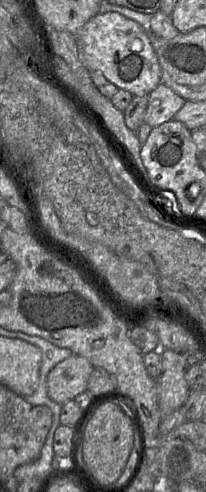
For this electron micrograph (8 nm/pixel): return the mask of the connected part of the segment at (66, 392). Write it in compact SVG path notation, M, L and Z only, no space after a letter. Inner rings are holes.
M73 354L56 364L47 377L49 397L61 406L87 390L94 366L83 356Z

